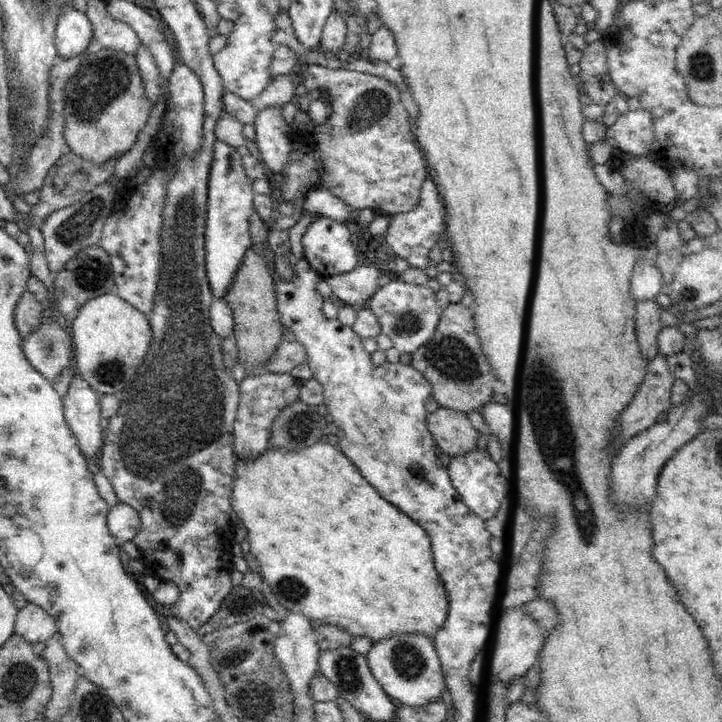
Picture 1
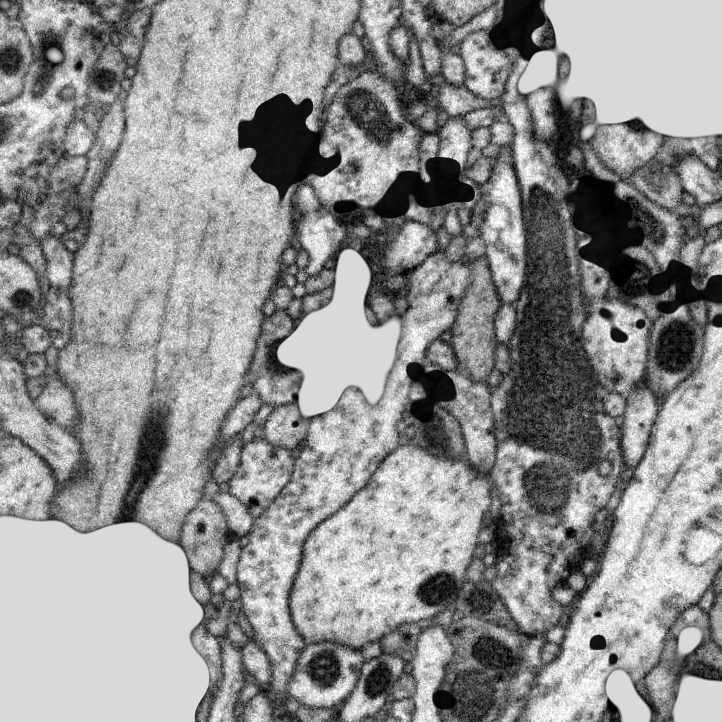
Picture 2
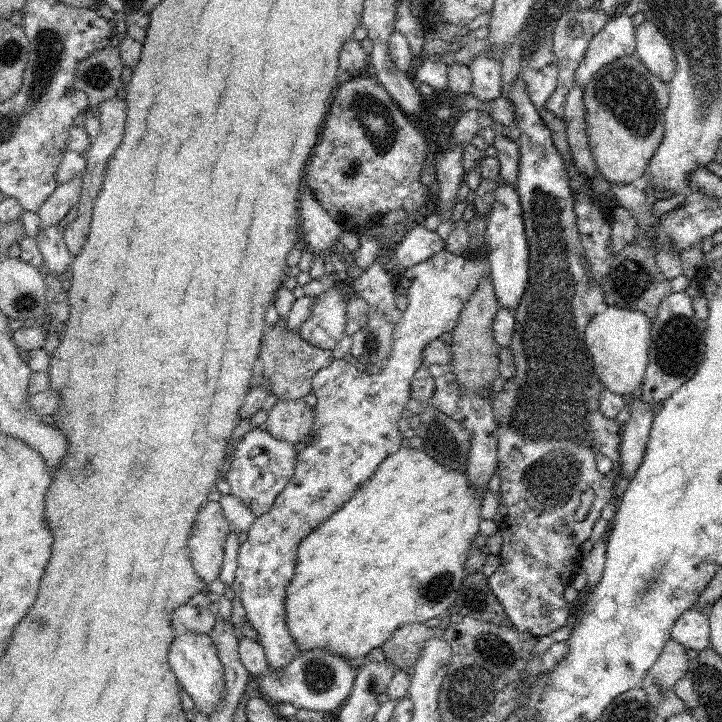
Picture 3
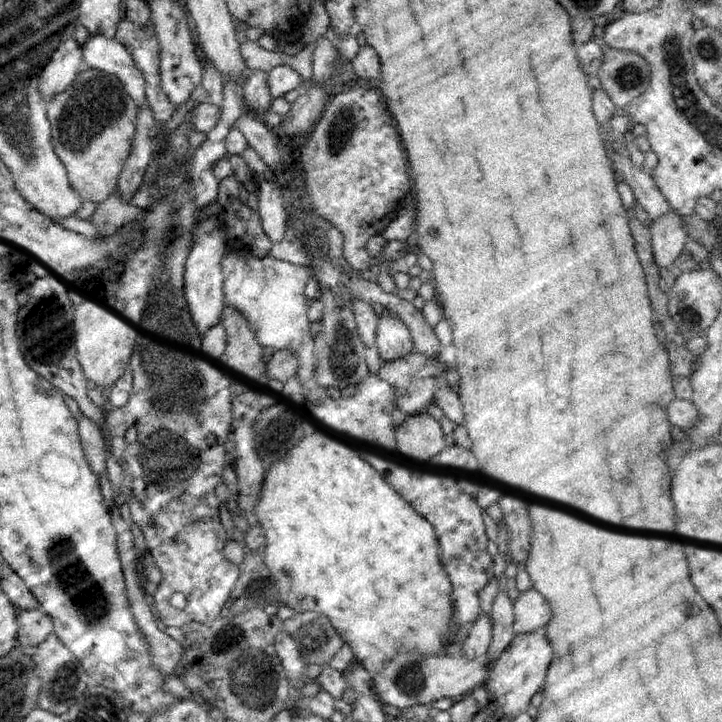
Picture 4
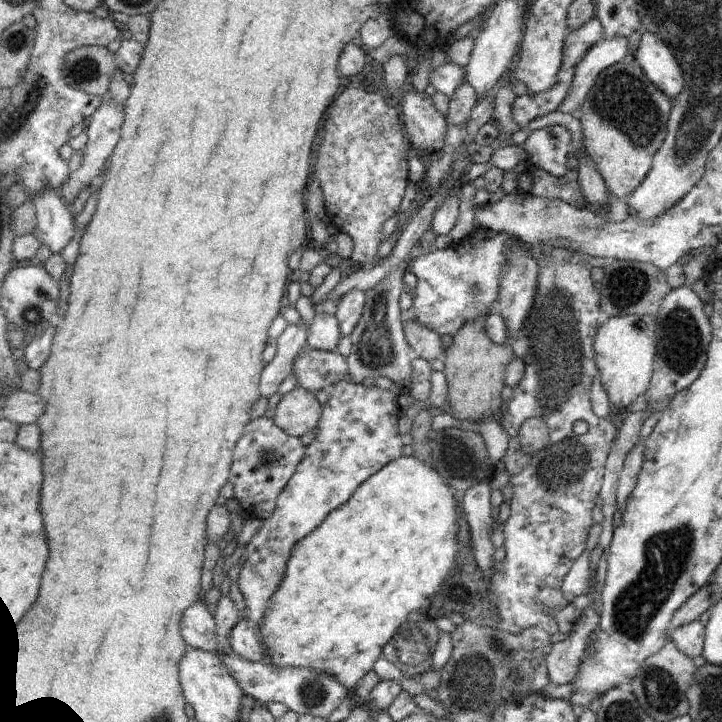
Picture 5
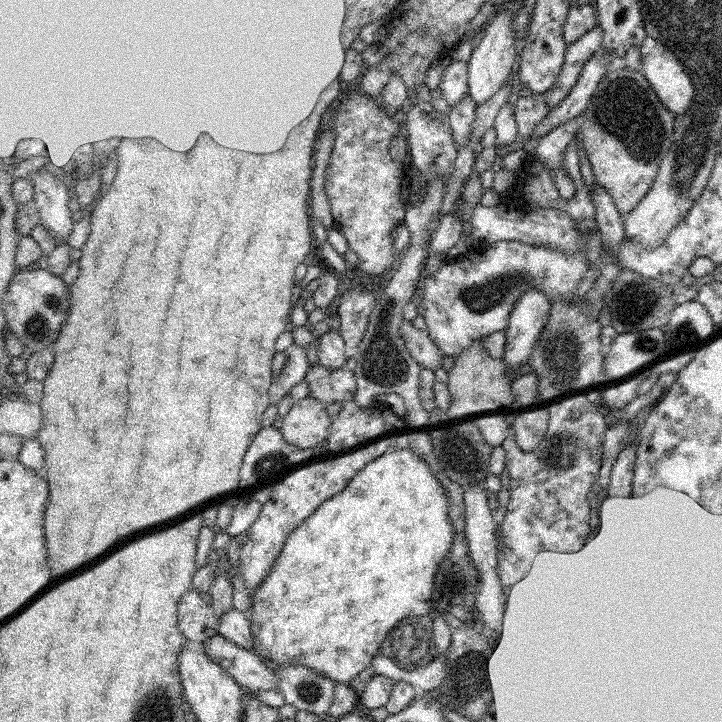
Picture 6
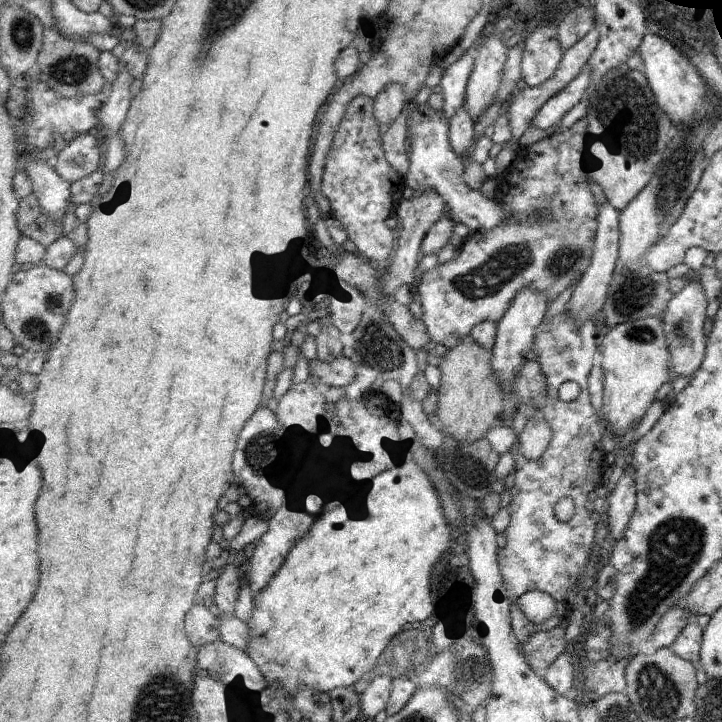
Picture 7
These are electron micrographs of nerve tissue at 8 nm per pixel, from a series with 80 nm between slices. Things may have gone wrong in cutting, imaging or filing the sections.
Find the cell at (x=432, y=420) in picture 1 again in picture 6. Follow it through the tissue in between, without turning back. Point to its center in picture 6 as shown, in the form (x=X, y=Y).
(x=308, y=425)

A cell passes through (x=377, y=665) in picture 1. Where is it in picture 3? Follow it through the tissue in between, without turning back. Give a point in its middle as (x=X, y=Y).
(x=319, y=681)

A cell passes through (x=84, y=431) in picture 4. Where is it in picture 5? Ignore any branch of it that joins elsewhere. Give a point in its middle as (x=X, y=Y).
(x=628, y=481)

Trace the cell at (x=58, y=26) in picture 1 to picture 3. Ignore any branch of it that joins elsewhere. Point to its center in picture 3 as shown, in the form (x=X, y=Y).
(x=654, y=49)

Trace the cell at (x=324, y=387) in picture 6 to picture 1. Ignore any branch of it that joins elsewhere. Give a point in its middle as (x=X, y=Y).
(x=460, y=380)

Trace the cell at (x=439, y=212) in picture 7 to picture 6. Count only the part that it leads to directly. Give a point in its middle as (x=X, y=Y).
(x=386, y=366)

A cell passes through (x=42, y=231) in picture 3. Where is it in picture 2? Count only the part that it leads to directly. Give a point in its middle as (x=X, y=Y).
(x=60, y=262)

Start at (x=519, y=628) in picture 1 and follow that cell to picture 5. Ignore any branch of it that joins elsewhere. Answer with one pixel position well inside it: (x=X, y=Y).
(x=207, y=684)

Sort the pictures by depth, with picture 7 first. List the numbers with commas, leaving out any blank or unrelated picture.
7, 6, 5, 4, 3, 2, 1

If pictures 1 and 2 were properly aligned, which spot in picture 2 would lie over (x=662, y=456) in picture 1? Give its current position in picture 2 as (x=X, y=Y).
(x=51, y=457)

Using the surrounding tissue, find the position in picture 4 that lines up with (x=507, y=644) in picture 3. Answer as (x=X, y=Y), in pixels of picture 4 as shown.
(x=217, y=636)

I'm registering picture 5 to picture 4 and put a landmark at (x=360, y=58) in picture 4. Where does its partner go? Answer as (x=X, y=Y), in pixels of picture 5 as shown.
(x=359, y=54)

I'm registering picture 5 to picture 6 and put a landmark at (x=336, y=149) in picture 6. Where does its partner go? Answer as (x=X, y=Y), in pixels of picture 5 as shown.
(x=334, y=143)

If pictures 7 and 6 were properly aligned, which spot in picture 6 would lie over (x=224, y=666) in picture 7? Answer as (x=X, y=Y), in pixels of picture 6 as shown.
(x=220, y=656)

